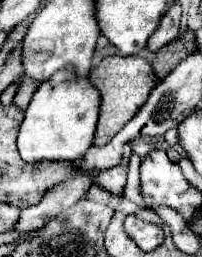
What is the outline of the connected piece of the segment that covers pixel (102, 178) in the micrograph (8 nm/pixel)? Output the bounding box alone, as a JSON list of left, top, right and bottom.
[95,143,131,195]

